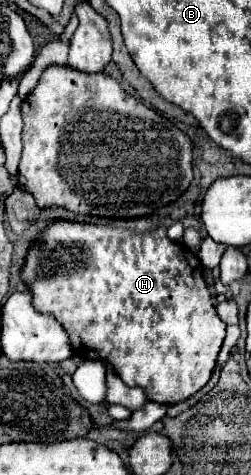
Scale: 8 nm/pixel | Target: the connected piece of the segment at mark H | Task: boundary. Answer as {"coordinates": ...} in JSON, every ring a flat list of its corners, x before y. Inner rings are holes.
{"coordinates":[[54,222,46,232,42,232,42,240,36,242,28,256,26,264,22,270,22,280,28,284,32,296,34,296,34,306,40,312,56,316,56,320,62,322,64,330,68,332,72,340,72,348,76,354,82,354,88,360,106,360,114,366,116,374,124,380,126,386,138,386,146,392,146,398,158,404,176,404,186,398,190,398,194,392,198,392,202,386,208,384,212,370,216,366,216,356,220,352,220,346,226,336,226,324,218,318,210,292,206,288,206,282,202,278,202,264,200,260,182,244,172,242,166,236,166,228,158,228,146,234,134,234,130,230,122,228,112,228,112,226,92,226,92,224,76,224,76,222]]}

